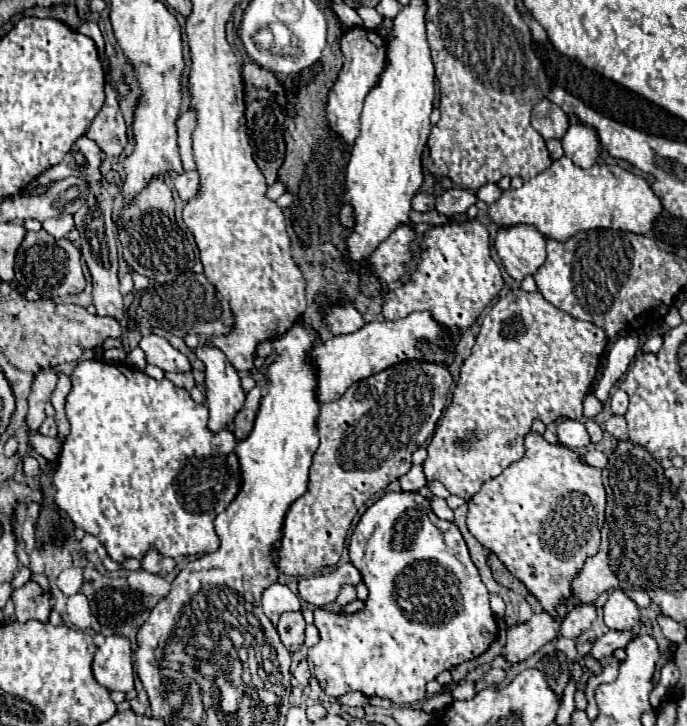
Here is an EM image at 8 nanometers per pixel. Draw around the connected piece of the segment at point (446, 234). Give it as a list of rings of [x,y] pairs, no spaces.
[[[479,220],[447,222],[427,232],[419,268],[407,284],[389,292],[383,306],[383,316],[387,320],[397,320],[417,310],[429,310],[437,322],[445,324],[453,332],[461,332],[477,320],[501,288],[503,278],[489,252],[487,228]]]

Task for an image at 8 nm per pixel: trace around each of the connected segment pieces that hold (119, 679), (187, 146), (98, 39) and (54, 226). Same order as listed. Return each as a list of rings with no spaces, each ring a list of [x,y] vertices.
[[[107,636],[95,652],[93,674],[109,692],[131,692],[135,684],[131,640],[125,636]]]
[[[189,108],[183,112],[177,120],[177,144],[179,144],[179,154],[185,170],[193,170],[193,154],[191,154],[191,134],[195,130],[195,112]]]
[[[87,20],[87,22],[83,22],[77,30],[79,30],[81,34],[87,34],[89,38],[93,38],[93,40],[95,40],[95,44],[97,44],[97,50],[99,50],[99,52],[101,52],[101,56],[103,56],[103,36],[101,36],[101,30],[99,30],[97,22]]]
[[[57,216],[57,218],[47,218],[43,222],[43,228],[53,236],[53,238],[65,238],[73,230],[73,216]]]

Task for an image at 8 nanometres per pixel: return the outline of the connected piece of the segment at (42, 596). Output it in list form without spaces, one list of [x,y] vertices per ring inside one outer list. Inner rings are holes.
[[[27,582],[23,588],[13,590],[13,602],[15,616],[19,622],[49,620],[51,614],[49,594],[37,582]]]

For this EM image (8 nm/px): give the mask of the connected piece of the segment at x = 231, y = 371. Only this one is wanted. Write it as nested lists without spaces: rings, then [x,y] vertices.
[[[209,338],[195,348],[195,354],[205,364],[209,428],[213,432],[221,428],[231,428],[231,418],[235,418],[235,410],[243,408],[245,398],[239,372],[217,346],[211,346]]]

